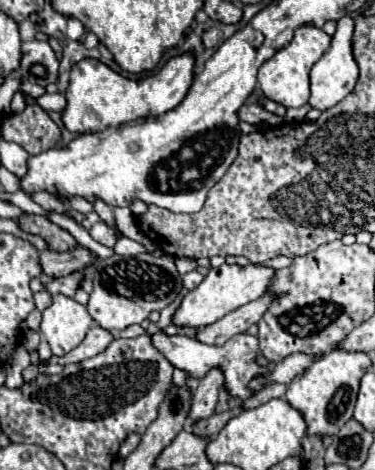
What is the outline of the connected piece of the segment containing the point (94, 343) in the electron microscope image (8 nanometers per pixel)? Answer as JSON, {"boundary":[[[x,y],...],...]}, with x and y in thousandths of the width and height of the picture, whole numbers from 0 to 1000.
{"boundary":[[[248,691],[211,738],[200,738],[195,747],[184,747],[173,760],[147,760],[141,755],[131,764],[131,772],[157,772],[157,777],[173,777],[173,772],[216,772],[216,768],[227,768],[237,760],[253,760],[259,751],[280,747],[296,734],[301,721],[307,717],[285,700],[275,700],[264,691]]]}

